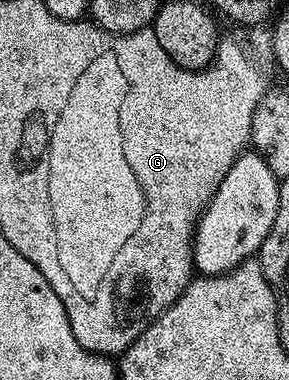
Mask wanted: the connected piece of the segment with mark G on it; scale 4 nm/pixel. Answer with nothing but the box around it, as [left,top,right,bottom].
[52,29,266,357]

